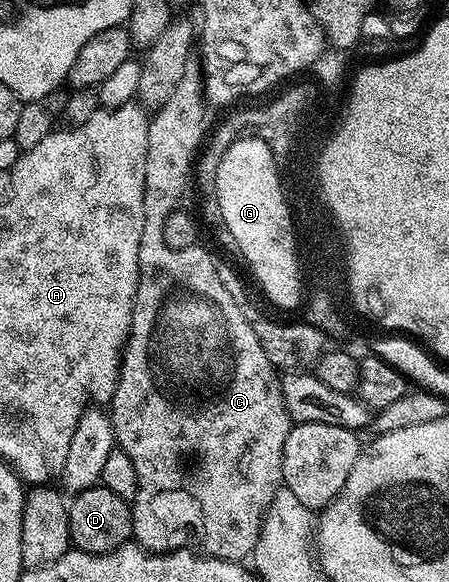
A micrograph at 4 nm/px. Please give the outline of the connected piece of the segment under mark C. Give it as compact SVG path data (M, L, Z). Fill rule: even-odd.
M190 64L183 72L183 78L179 80L175 93L168 98L167 104L163 104L160 110L152 115L149 123L147 176L143 192L143 216L145 219L143 220L143 236L139 240L141 275L133 305L133 323L129 329L129 338L125 342L125 349L121 352L121 371L113 393L111 417L116 445L123 452L127 452L127 456L131 456L131 464L135 464L137 495L131 499L131 509L133 512L133 538L136 545L142 546L146 552L167 554L175 550L186 549L190 545L189 541L200 530L205 530L206 536L209 537L208 557L245 560L252 555L255 544L261 538L261 525L265 519L265 511L268 510L269 502L282 485L283 444L289 435L291 419L289 409L285 406L281 395L278 371L267 360L267 352L263 352L263 344L259 344L259 336L255 336L255 328L251 328L247 316L243 316L239 304L235 304L231 292L227 292L226 279L221 278L220 272L217 271L216 260L204 250L204 245L198 244L191 248L172 250L167 248L167 244L163 240L163 232L161 231L163 220L167 220L167 216L171 216L171 212L182 205L181 197L185 194L185 185L188 182L190 185L195 159L207 138L205 110L207 111L207 99L203 89L203 74L196 65Z

